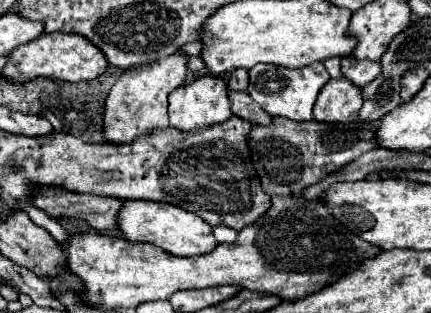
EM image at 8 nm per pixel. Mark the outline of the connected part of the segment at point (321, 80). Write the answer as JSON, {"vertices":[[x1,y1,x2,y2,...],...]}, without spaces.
{"vertices":[[312,62,310,66,300,70,290,70,276,64,256,64,250,70,248,94,270,116,284,116,294,122,304,122,304,120,312,120,312,108,314,108,316,96,328,80,330,80,330,74,326,72,322,62]]}

